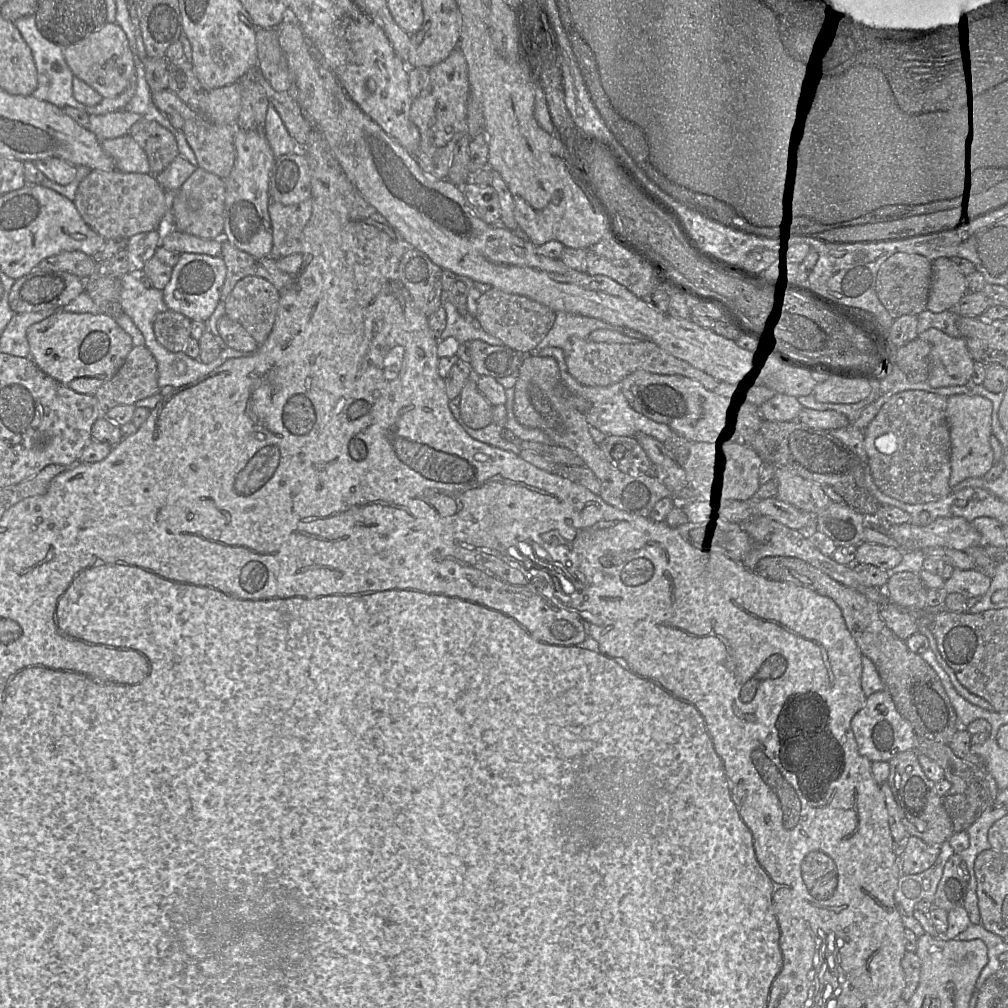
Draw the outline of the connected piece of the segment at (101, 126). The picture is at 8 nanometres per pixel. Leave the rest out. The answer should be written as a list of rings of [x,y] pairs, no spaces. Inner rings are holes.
[[[120,110],[101,115],[90,115],[89,130],[102,142],[129,134],[132,125],[140,120],[140,114]]]

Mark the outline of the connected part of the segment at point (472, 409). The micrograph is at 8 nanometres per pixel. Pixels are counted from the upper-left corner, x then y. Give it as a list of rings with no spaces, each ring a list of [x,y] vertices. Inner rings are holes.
[[[473,376],[452,403],[460,409],[463,422],[472,429],[483,429],[493,421],[493,405],[477,388],[477,377]]]

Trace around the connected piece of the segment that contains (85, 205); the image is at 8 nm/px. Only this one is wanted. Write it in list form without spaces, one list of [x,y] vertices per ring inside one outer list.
[[[92,170],[79,184],[73,203],[83,220],[105,240],[129,239],[136,234],[158,229],[161,219],[171,209],[171,195],[150,174]]]

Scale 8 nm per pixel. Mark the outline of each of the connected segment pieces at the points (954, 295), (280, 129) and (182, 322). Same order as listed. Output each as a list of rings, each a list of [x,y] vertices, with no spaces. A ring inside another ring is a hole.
[[[950,258],[935,259],[926,309],[935,313],[951,309],[968,291],[965,278]]]
[[[271,103],[267,110],[264,134],[275,158],[286,154],[304,154],[304,148],[289,134],[278,111]]]
[[[167,310],[155,316],[154,334],[157,341],[170,352],[182,352],[191,338],[192,320],[183,314]]]

